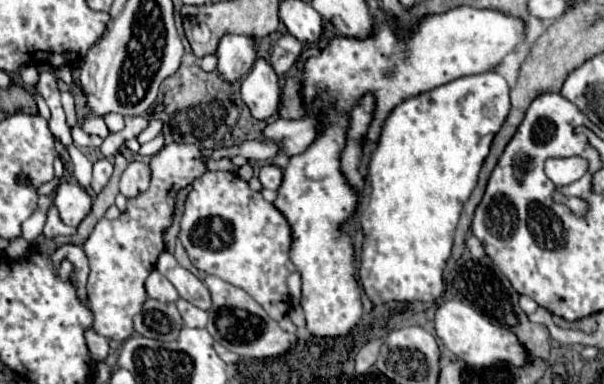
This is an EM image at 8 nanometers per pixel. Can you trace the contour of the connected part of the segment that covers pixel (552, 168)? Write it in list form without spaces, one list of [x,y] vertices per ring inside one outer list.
[[[550,158],[546,160],[546,174],[556,186],[566,186],[588,172],[588,162],[582,158]]]

